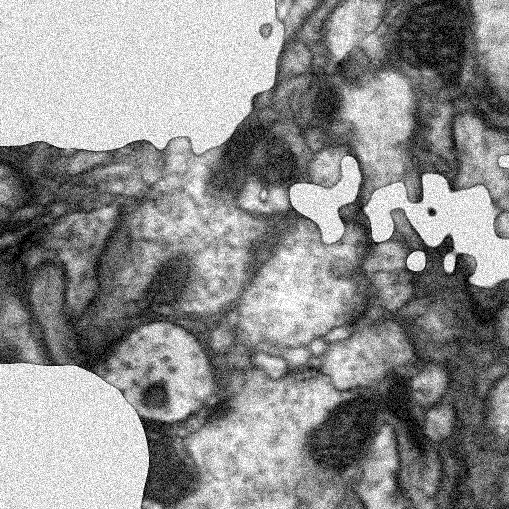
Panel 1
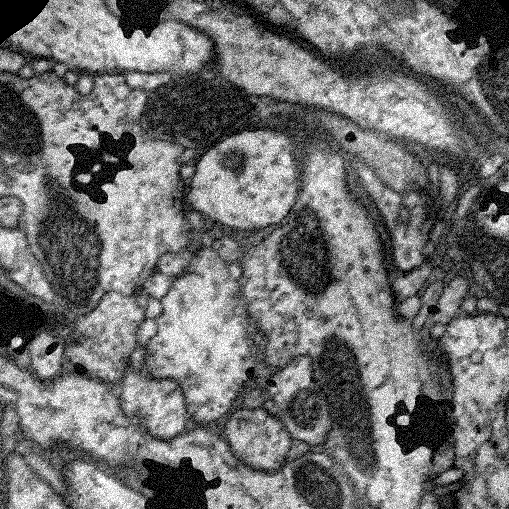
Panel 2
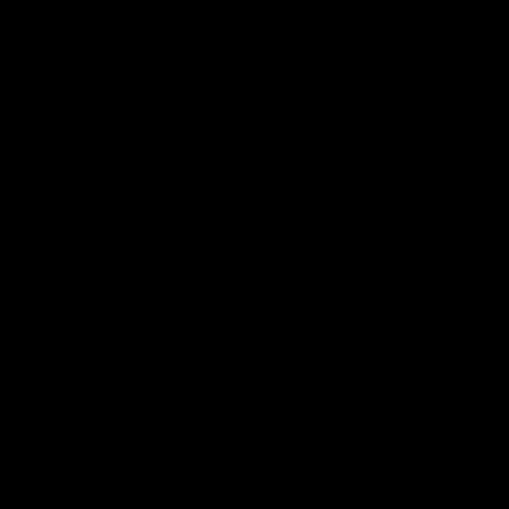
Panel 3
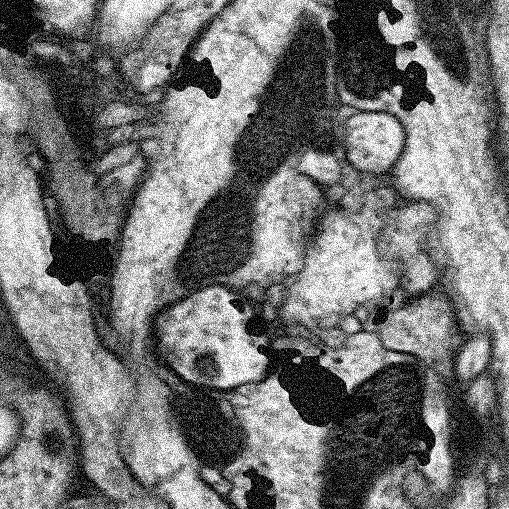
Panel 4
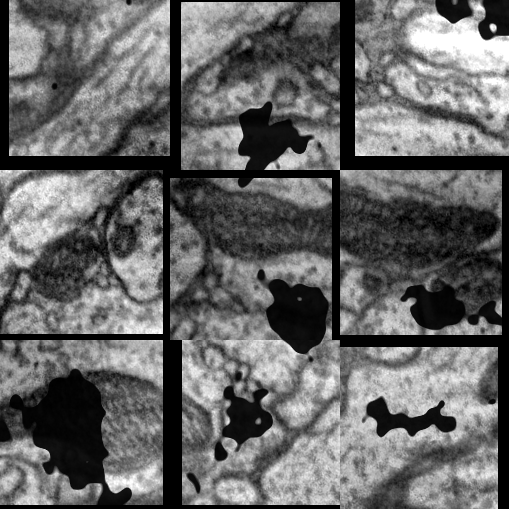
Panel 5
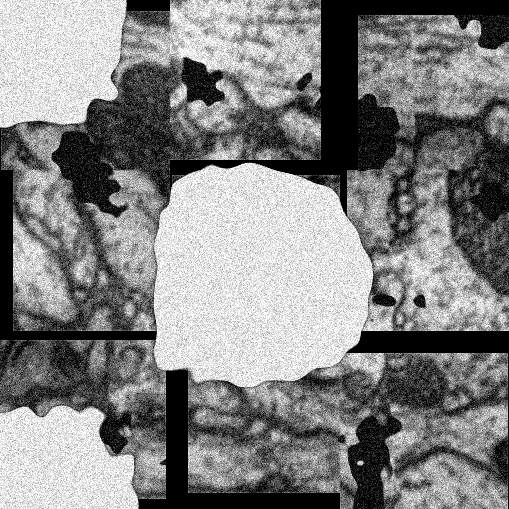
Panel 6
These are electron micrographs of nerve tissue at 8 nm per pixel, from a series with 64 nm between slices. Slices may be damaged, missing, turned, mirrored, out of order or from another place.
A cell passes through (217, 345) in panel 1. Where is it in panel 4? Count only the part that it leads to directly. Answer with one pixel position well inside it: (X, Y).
(277, 295)

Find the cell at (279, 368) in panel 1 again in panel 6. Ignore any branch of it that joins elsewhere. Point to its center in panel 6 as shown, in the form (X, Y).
(405, 204)

